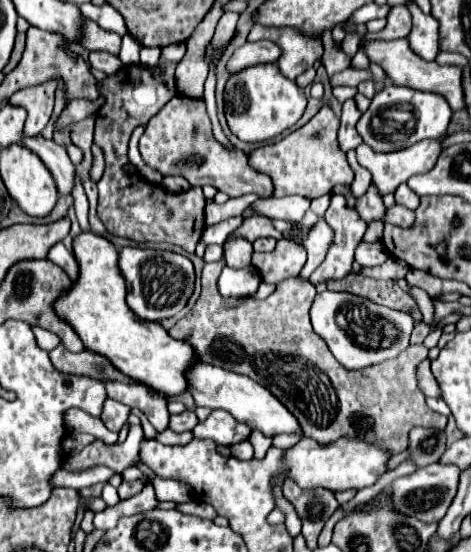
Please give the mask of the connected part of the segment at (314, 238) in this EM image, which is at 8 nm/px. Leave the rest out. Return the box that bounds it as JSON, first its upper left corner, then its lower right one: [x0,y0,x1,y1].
[282,219,332,279]

